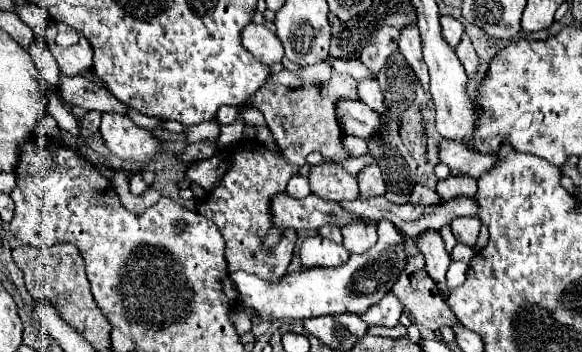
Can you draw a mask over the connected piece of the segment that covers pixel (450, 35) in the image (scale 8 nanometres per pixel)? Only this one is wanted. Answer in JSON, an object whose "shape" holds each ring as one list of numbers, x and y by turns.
{"shape":[[442,16,440,24,442,24,442,36,444,36,444,40,450,46,456,46,456,42,460,42,460,36,464,34,462,24,454,16]]}

